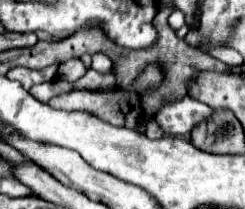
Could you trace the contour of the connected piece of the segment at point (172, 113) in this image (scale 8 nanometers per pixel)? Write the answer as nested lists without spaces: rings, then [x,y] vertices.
[[[186,96],[186,100],[180,100],[180,102],[164,104],[160,108],[160,112],[156,114],[160,128],[170,136],[188,134],[200,122],[208,122],[210,118],[212,118],[212,108],[208,108],[206,104],[202,104],[190,96]]]

